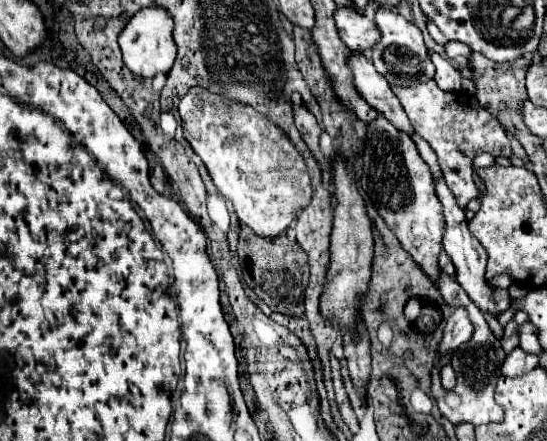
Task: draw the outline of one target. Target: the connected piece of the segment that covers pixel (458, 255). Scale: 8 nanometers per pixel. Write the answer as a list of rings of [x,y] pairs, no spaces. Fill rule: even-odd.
[[[434,178],[434,188],[436,188],[436,194],[444,206],[444,222],[446,222],[446,232],[444,232],[444,250],[446,254],[450,256],[454,268],[456,268],[456,280],[458,284],[466,290],[466,294],[474,300],[476,306],[480,306],[482,310],[490,312],[492,316],[498,316],[500,312],[506,310],[506,302],[510,302],[508,298],[508,292],[506,290],[490,290],[490,286],[486,284],[486,278],[484,278],[484,268],[486,268],[486,250],[480,246],[480,242],[470,234],[468,230],[468,220],[466,220],[466,214],[464,214],[464,208],[458,206],[454,194],[450,192],[450,188],[446,186],[444,178]]]

